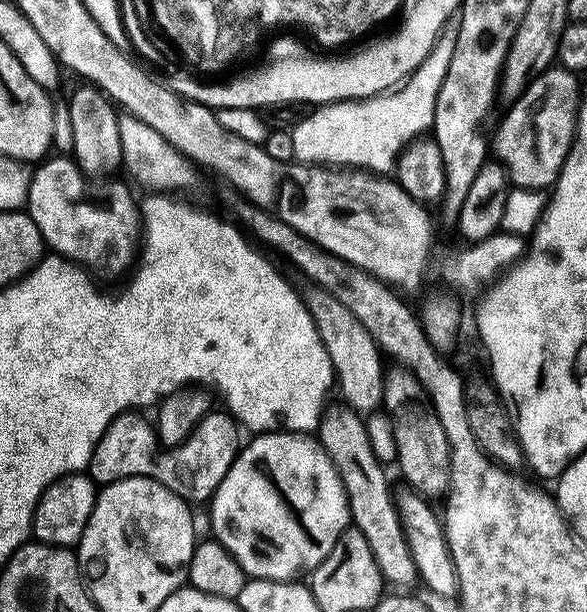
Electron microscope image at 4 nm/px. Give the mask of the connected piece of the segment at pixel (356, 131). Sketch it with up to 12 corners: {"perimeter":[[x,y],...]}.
{"perimeter":[[458,23],[401,88],[319,105],[297,161],[386,176],[434,125]]}

